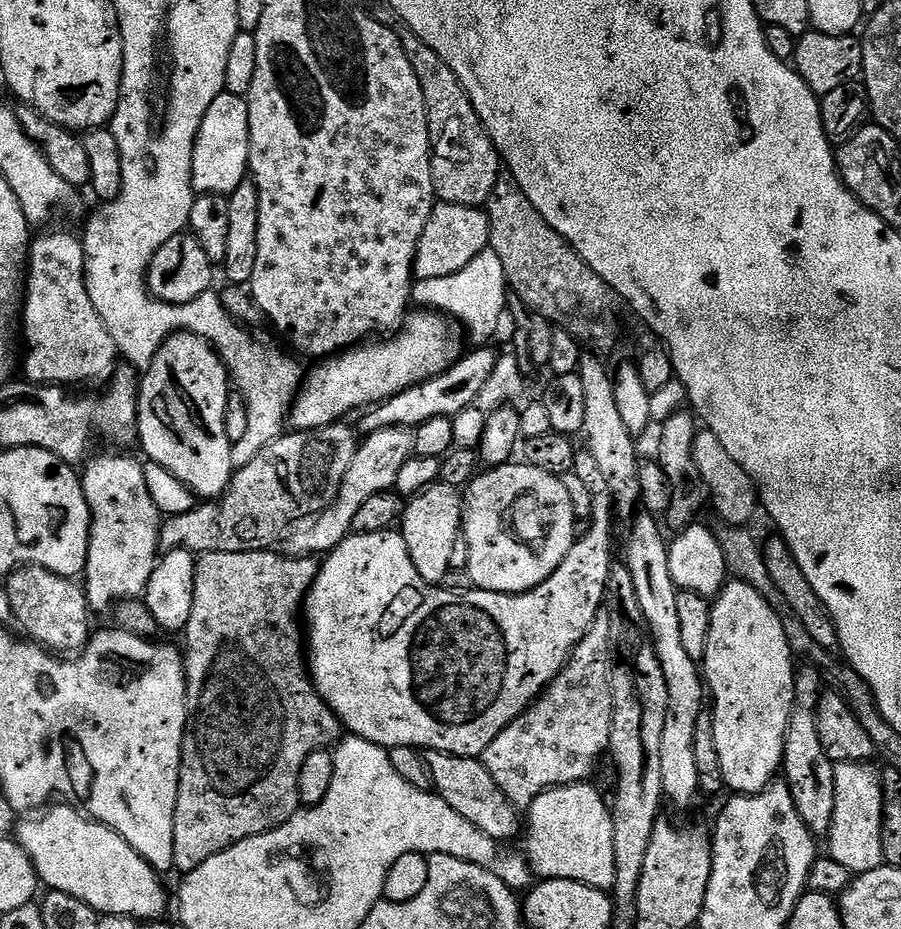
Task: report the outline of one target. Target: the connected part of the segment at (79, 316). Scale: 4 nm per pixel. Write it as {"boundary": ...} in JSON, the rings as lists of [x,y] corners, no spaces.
{"boundary":[[[56,228],[53,232],[44,232],[40,237],[31,241],[28,249],[28,266],[26,269],[26,287],[22,292],[22,316],[24,312],[24,344],[28,347],[28,353],[24,356],[24,372],[33,384],[55,384],[57,386],[69,386],[68,384],[96,384],[99,380],[109,381],[112,373],[118,366],[118,353],[114,338],[106,330],[102,318],[98,318],[98,310],[94,310],[94,302],[90,302],[90,294],[86,290],[84,281],[84,242],[79,235],[67,232],[64,228]]]}

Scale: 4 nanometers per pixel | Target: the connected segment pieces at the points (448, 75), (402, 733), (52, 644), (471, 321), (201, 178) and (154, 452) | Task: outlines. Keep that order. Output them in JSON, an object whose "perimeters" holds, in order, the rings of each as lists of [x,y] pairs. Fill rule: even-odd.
{"perimeters":[[[[381,6],[374,12],[374,15],[381,24],[388,25],[392,33],[399,38],[406,54],[410,58],[410,66],[414,66],[414,74],[418,74],[418,86],[422,86],[422,98],[426,98],[426,110],[428,111],[428,137],[432,143],[432,177],[434,178],[434,190],[436,191],[437,201],[454,202],[462,206],[474,206],[479,208],[487,205],[490,194],[494,190],[494,182],[502,175],[502,161],[500,154],[492,144],[492,139],[488,137],[488,131],[484,129],[484,123],[478,118],[458,74],[422,42],[402,22],[402,18],[392,8]]],[[[587,450],[575,453],[574,472],[580,476],[582,482],[589,488],[593,496],[593,512],[591,516],[592,529],[590,534],[579,537],[573,544],[570,554],[542,582],[531,592],[443,592],[443,587],[428,584],[414,570],[414,562],[410,562],[410,550],[406,550],[406,542],[399,531],[389,530],[378,534],[362,534],[357,532],[347,536],[342,543],[333,551],[323,557],[320,564],[320,573],[312,584],[312,589],[304,598],[303,615],[308,615],[306,620],[306,660],[310,665],[310,675],[313,684],[316,685],[316,693],[328,704],[328,709],[339,718],[341,725],[351,735],[361,736],[366,742],[374,742],[380,748],[415,748],[417,750],[431,750],[434,752],[448,752],[452,756],[475,756],[483,757],[486,746],[523,714],[529,706],[538,699],[541,692],[552,683],[552,680],[568,661],[572,651],[578,646],[578,642],[588,632],[588,627],[601,615],[602,605],[606,600],[608,587],[608,575],[614,563],[612,557],[612,520],[614,521],[614,505],[612,495],[606,486],[606,478],[598,474],[598,462],[594,462],[594,454]]],[[[25,566],[6,577],[6,598],[12,607],[11,619],[24,627],[23,635],[53,654],[76,654],[90,639],[88,595],[75,579],[59,576],[45,568]]],[[[491,250],[478,254],[478,258],[474,258],[470,266],[462,266],[458,274],[446,274],[446,278],[416,280],[412,285],[413,305],[435,310],[459,322],[467,339],[471,343],[473,340],[476,346],[487,345],[493,339],[498,318],[507,309],[509,295],[508,279],[504,277],[502,262],[498,262],[498,254]]],[[[223,92],[210,102],[206,118],[198,130],[198,138],[192,155],[192,187],[197,193],[229,196],[249,175],[250,158],[250,110],[245,97]]],[[[179,331],[166,340],[163,346],[158,350],[156,357],[152,359],[152,364],[143,373],[140,380],[140,430],[138,433],[139,447],[144,447],[144,452],[149,457],[151,463],[162,466],[166,470],[170,470],[170,474],[174,474],[174,478],[178,478],[178,482],[182,482],[190,489],[192,495],[204,502],[211,502],[223,496],[228,483],[232,481],[232,444],[226,438],[226,406],[230,395],[230,377],[227,368],[224,366],[223,360],[217,355],[216,349],[203,340],[200,336],[196,336],[192,332]]]]}

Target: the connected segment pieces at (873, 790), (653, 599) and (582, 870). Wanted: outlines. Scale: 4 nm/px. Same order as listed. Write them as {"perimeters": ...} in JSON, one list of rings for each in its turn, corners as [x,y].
{"perimeters":[[[[871,763],[863,764],[836,764],[834,770],[834,816],[832,825],[826,837],[827,855],[834,862],[846,866],[853,874],[869,872],[884,864],[882,854],[882,786],[880,785],[881,773],[872,769]]],[[[640,514],[631,521],[632,529],[628,532],[628,545],[624,548],[623,563],[627,564],[630,576],[634,578],[634,594],[638,594],[638,606],[642,606],[642,614],[648,623],[648,632],[652,636],[652,645],[656,651],[658,662],[662,666],[662,678],[666,678],[666,694],[668,695],[668,709],[666,710],[666,726],[662,730],[662,786],[667,803],[676,808],[688,808],[692,799],[698,796],[698,770],[694,767],[694,730],[698,726],[698,718],[702,705],[706,700],[706,685],[702,679],[701,669],[697,661],[687,657],[682,647],[682,634],[678,627],[678,604],[676,583],[670,578],[670,564],[668,562],[669,541],[664,540],[665,529],[659,528],[657,517]]],[[[581,782],[571,790],[567,787],[557,788],[551,794],[545,794],[532,803],[527,813],[532,828],[540,836],[552,836],[555,832],[565,832],[572,836],[576,832],[576,840],[532,840],[528,844],[526,859],[528,867],[537,877],[550,880],[573,880],[582,882],[586,886],[610,890],[614,886],[614,822],[612,809],[607,799],[600,797],[596,788],[591,788],[591,783]]]]}

